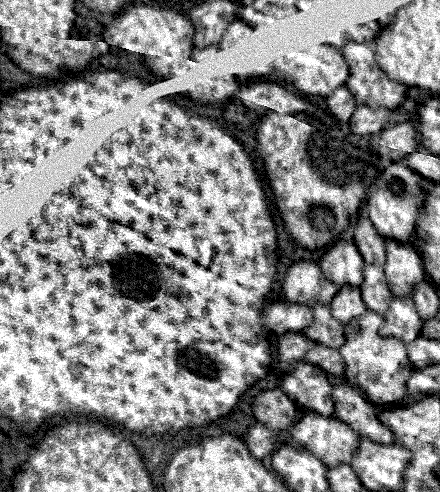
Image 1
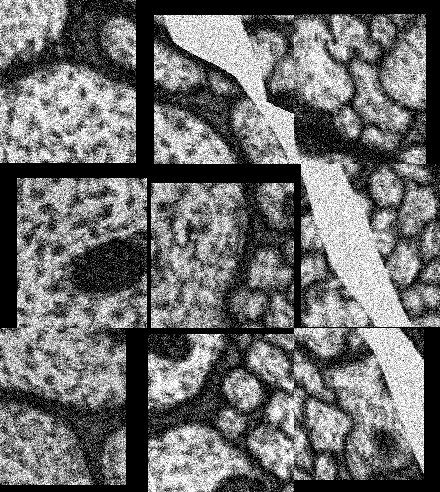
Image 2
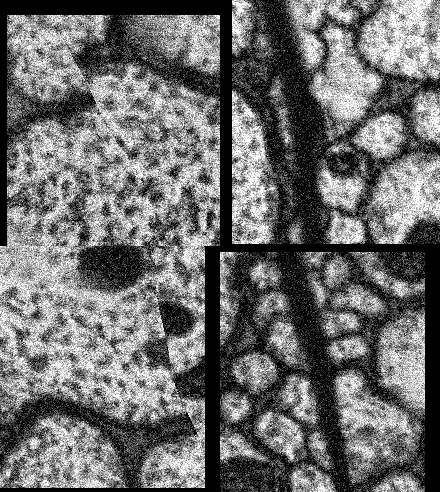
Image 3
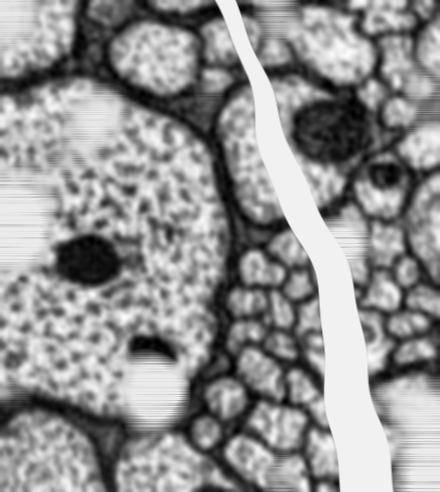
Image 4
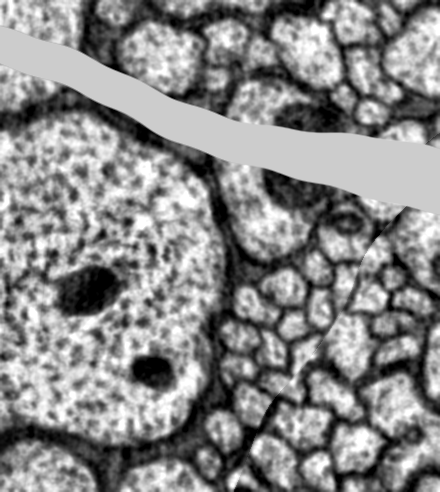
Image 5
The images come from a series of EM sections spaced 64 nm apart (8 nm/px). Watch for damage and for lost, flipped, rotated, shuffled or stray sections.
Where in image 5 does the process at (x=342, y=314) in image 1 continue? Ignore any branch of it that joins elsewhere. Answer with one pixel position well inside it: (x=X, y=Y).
(x=293, y=327)

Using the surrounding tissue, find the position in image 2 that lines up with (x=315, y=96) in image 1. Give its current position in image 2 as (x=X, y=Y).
(x=320, y=111)

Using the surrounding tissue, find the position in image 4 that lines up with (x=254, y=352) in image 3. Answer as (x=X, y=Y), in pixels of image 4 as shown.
(x=227, y=377)

